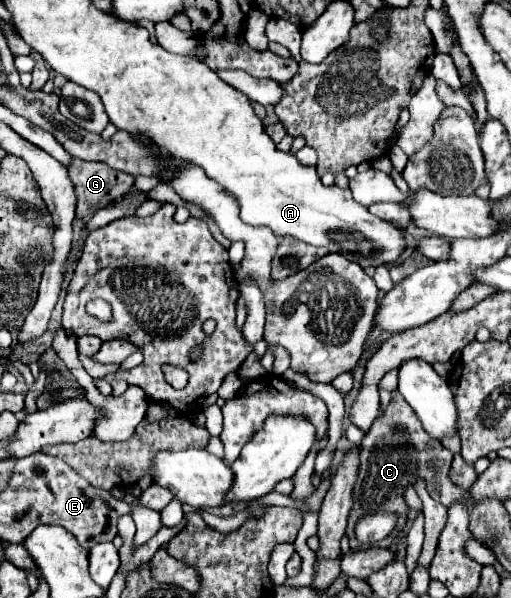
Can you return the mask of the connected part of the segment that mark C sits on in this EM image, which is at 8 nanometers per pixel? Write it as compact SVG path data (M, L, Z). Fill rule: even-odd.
M397 394L387 406L385 414L375 420L375 424L369 428L369 432L361 442L359 472L353 488L353 508L349 512L349 524L347 524L347 536L351 540L351 548L365 546L363 542L357 540L353 530L355 524L361 520L361 516L365 516L367 510L371 510L371 506L373 506L373 514L387 512L387 514L397 514L397 518L405 518L407 504L403 500L403 492L421 474L427 482L427 490L433 500L441 502L443 506L449 506L455 500L463 500L467 496L465 490L457 488L447 478L451 460L453 460L453 452L449 452L447 448L441 446L439 440L431 440L431 436L423 432L423 424L419 424L415 412L411 412L403 396ZM431 462L437 466L437 472L433 470Z

